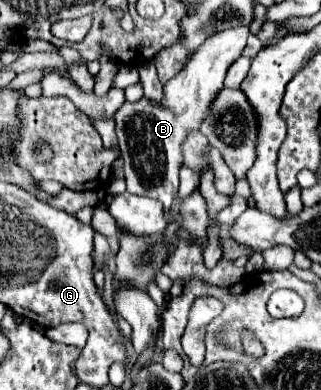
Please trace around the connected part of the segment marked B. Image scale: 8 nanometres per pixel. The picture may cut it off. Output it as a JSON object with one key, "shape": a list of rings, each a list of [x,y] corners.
{"shape":[[[237,26],[227,30],[217,30],[189,56],[183,70],[171,78],[165,86],[165,98],[161,104],[141,98],[139,102],[125,102],[115,114],[115,132],[119,140],[121,158],[125,162],[125,180],[131,194],[141,194],[163,202],[165,212],[169,212],[173,198],[179,188],[179,168],[183,164],[181,142],[187,130],[197,130],[207,106],[215,94],[223,88],[227,68],[241,56],[249,27]]]}

